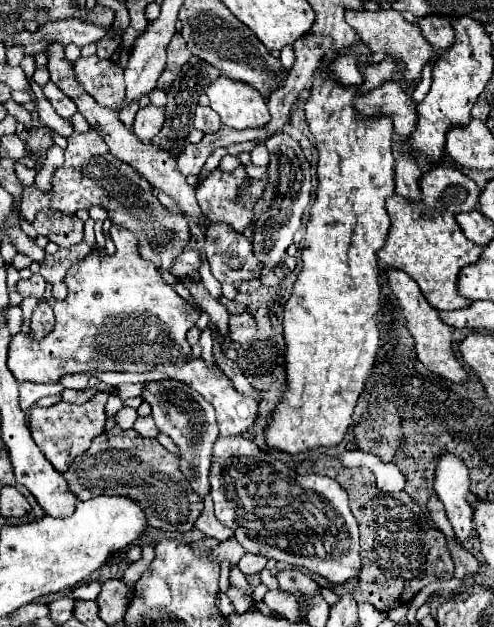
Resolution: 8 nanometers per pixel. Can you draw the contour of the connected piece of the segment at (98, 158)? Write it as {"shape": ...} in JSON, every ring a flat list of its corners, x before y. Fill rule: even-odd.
{"shape":[[89,129,87,133,73,133,67,139,65,163,55,171,51,189,41,191,35,183,31,187,23,187,21,197,21,215,25,221,33,221,41,209,57,209,67,215,75,215,83,207,101,205,113,225,123,225,123,229,135,233,139,237,139,255,151,261,157,269,171,269,175,257,187,251,189,245,189,223,187,217,175,209,167,209,159,199,153,187,127,163,111,157,107,143,99,137,99,131]]}

